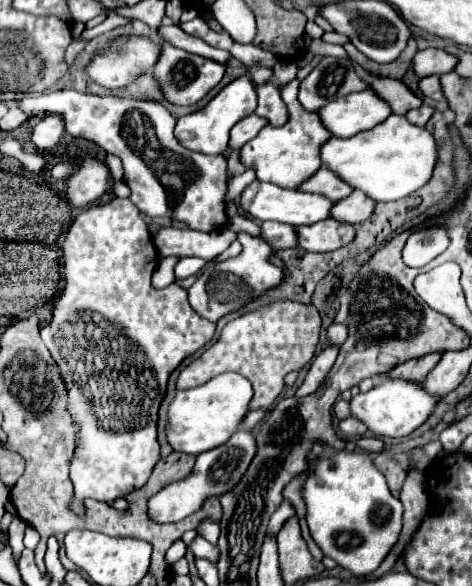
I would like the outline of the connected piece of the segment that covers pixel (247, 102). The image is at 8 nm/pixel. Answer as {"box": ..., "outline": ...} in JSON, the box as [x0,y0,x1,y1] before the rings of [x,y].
{"box":[174,77,256,155],"outline":[[[240,77],[236,81],[232,81],[230,85],[226,85],[204,109],[190,113],[186,117],[180,117],[174,129],[174,137],[178,139],[180,145],[184,145],[186,149],[194,151],[194,153],[202,153],[202,155],[224,155],[224,151],[228,149],[228,133],[234,127],[234,123],[238,123],[240,119],[252,115],[256,109],[256,89],[250,77]]]}

